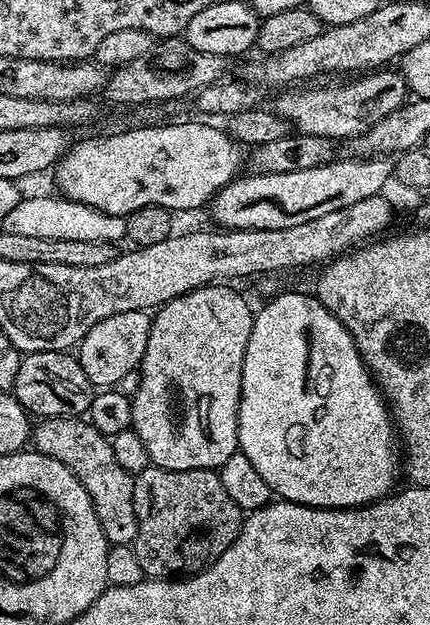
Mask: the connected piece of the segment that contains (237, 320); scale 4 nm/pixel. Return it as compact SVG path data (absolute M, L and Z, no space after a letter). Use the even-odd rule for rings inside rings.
M215 283L204 285L201 289L193 289L184 295L174 297L167 301L153 314L148 335L148 347L144 351L144 359L140 366L142 378L138 381L138 390L132 393L130 406L132 407L132 427L136 435L140 435L144 447L148 447L148 455L153 464L162 469L172 471L192 471L193 469L219 470L233 453L239 452L238 447L238 404L242 398L242 364L248 347L248 339L252 335L255 310L234 289L229 289L229 284Z

